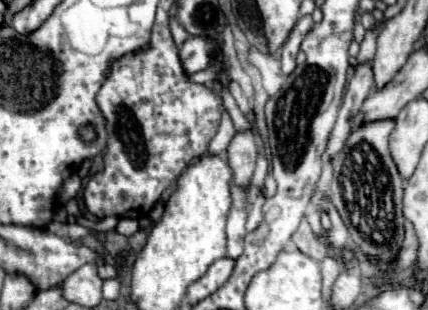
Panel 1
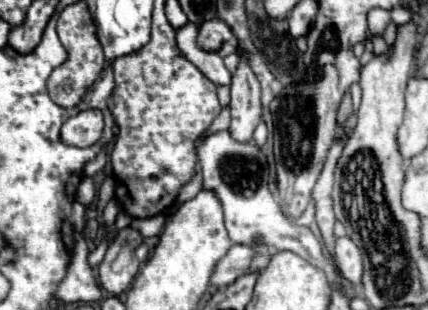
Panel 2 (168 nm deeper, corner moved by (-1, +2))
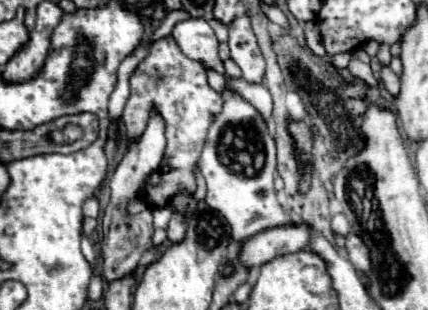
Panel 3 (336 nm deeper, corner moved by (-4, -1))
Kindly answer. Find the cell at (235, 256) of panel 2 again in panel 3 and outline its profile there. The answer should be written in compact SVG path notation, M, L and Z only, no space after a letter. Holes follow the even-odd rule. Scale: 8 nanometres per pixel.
M301 223L301 225L279 225L271 227L267 231L257 233L253 239L245 241L241 249L241 261L253 269L261 267L269 259L275 259L279 255L295 253L301 249L307 249L311 239L311 227Z

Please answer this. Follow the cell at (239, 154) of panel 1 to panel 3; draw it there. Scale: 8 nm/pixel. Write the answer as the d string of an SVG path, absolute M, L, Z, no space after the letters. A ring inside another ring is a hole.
M241 15L229 23L229 49L231 59L243 71L243 79L251 83L261 83L265 73L265 59L261 55L247 15Z

